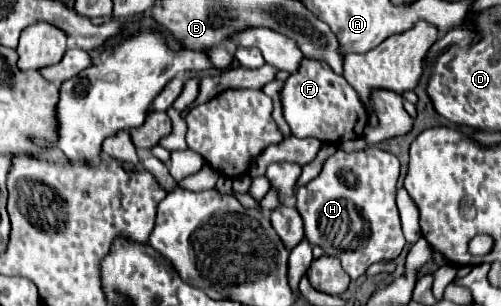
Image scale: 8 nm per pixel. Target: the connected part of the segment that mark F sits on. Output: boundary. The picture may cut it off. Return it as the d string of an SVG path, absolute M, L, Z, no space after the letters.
M303 58L299 70L285 80L283 92L279 94L283 96L283 118L297 138L317 138L323 144L341 144L343 140L359 138L359 122L363 136L363 130L369 122L369 114L363 104L359 108L355 90L343 76L335 74L321 60L311 62L311 58Z

